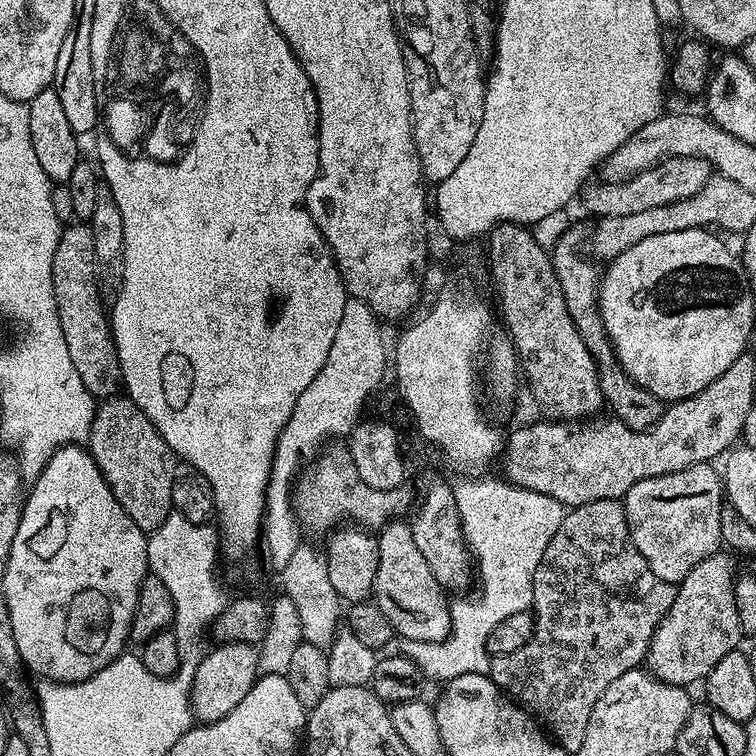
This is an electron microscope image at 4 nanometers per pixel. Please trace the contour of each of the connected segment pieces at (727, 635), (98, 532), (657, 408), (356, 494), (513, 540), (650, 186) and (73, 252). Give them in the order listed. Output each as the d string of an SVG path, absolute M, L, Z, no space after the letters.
M717 550L710 558L698 562L690 574L678 585L674 606L662 618L658 630L648 647L646 657L647 671L653 676L657 676L662 682L667 684L678 684L681 686L693 686L699 682L707 681L710 670L726 658L726 654L737 651L739 640L742 640L740 623L738 622L738 610L736 609L736 585L734 575L732 576L732 560L728 556L723 556L723 551Z
M67 444L59 448L46 462L40 475L31 481L32 493L27 493L20 509L20 521L18 522L18 534L14 534L14 542L10 546L10 558L6 562L6 574L2 578L2 594L6 598L6 606L10 614L10 626L14 626L14 642L18 646L20 663L25 669L37 672L37 677L46 680L57 680L59 684L73 684L79 680L90 678L98 674L110 662L114 662L125 651L132 631L132 619L134 610L138 606L138 590L142 586L145 576L149 575L148 567L148 536L136 525L134 518L122 510L118 498L110 490L106 478L102 478L102 470L94 462L91 452L87 447Z
M571 226L557 240L557 244L550 249L554 274L560 283L562 298L566 298L566 310L570 310L570 318L574 318L574 326L578 326L578 334L582 334L582 342L586 342L586 350L596 360L597 378L600 389L604 395L604 403L610 409L613 408L615 419L621 420L630 430L645 432L650 426L654 426L664 415L665 401L659 400L654 394L650 394L645 388L640 388L622 370L622 366L616 362L616 357L608 343L608 335L604 325L600 322L600 295L601 269L590 259L589 253L580 249L580 243L589 239L590 232L586 227L577 228Z
M332 446L321 451L319 457L303 469L294 485L294 507L296 521L301 529L305 533L313 532L314 535L323 537L349 522L365 530L379 530L389 520L407 517L413 511L414 496L412 500L412 492L408 486L401 486L389 492L366 486L347 447Z
M480 476L477 480L460 480L454 484L452 493L456 499L456 509L460 515L460 525L464 531L464 541L468 543L469 553L474 557L474 568L480 571L480 597L477 600L451 601L452 629L442 642L422 642L421 640L404 640L399 655L413 660L421 673L432 680L447 682L462 674L485 674L488 671L490 657L488 655L488 639L490 630L498 626L510 614L527 612L532 606L534 590L534 570L538 570L538 562L542 562L542 554L546 554L546 546L550 546L550 538L558 534L558 526L562 526L566 515L563 504L554 498L546 498L546 494L538 494L534 490L519 488L508 483L507 479L495 480L492 476Z
M675 156L669 160L663 160L655 168L648 168L631 176L623 184L589 183L583 189L582 201L593 212L593 217L599 218L623 218L626 214L639 214L642 210L651 210L653 206L666 206L670 202L678 202L682 198L690 198L706 186L706 182L713 175L711 164L693 156Z
M72 222L61 231L58 246L54 250L52 277L62 338L66 338L66 350L70 350L70 362L74 362L78 378L82 378L82 386L86 386L88 393L97 398L117 395L121 383L120 363L112 337L110 316L96 285L94 234L87 223Z

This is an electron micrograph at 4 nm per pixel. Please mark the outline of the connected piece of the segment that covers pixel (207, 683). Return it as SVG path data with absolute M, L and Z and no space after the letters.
M223 642L215 645L203 653L200 665L192 676L192 715L197 721L205 724L218 722L218 718L226 718L246 694L250 694L252 687L256 685L260 667L258 658L260 653L257 645L246 642Z

